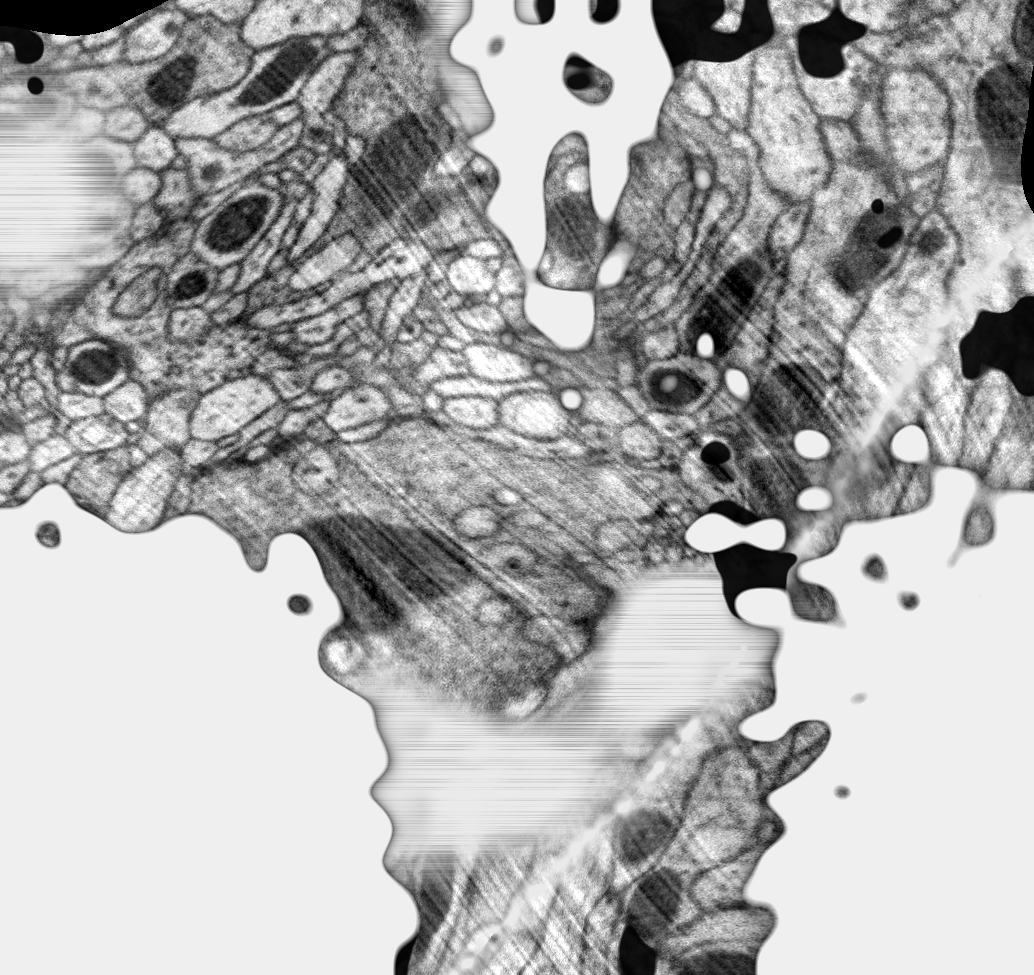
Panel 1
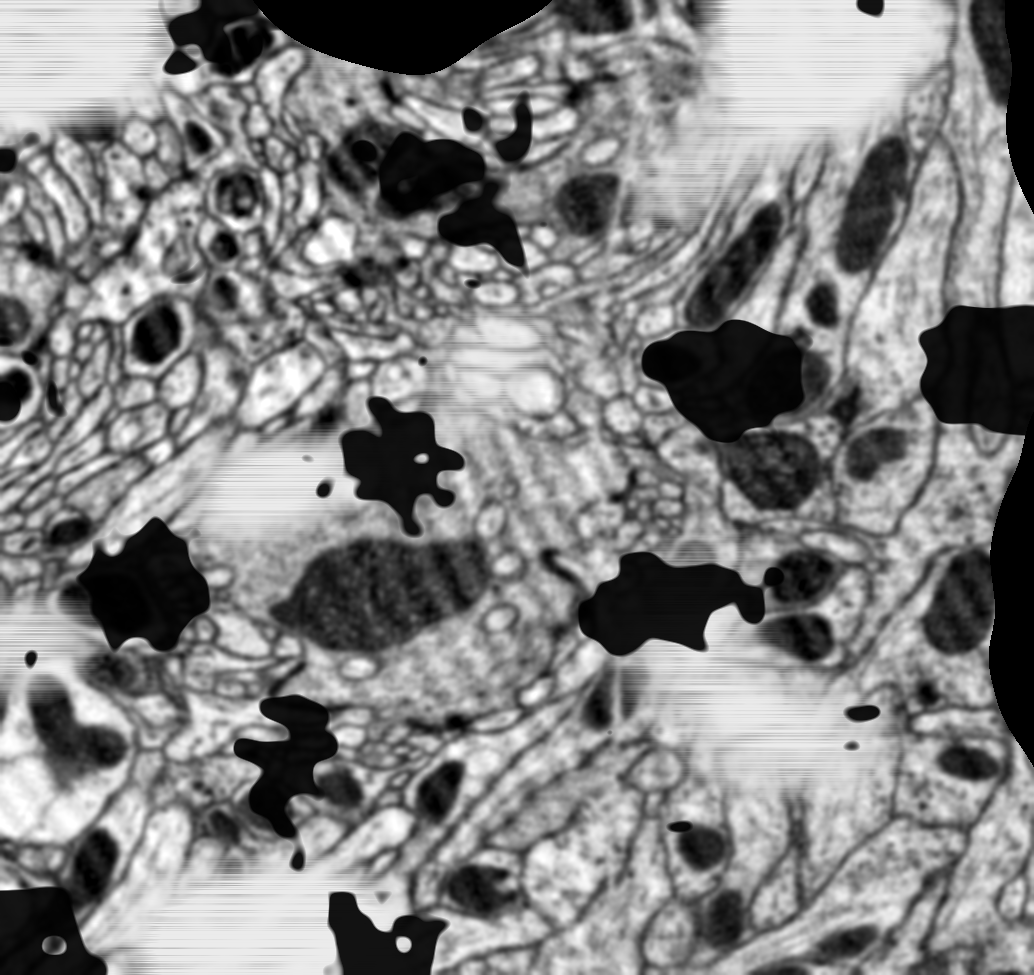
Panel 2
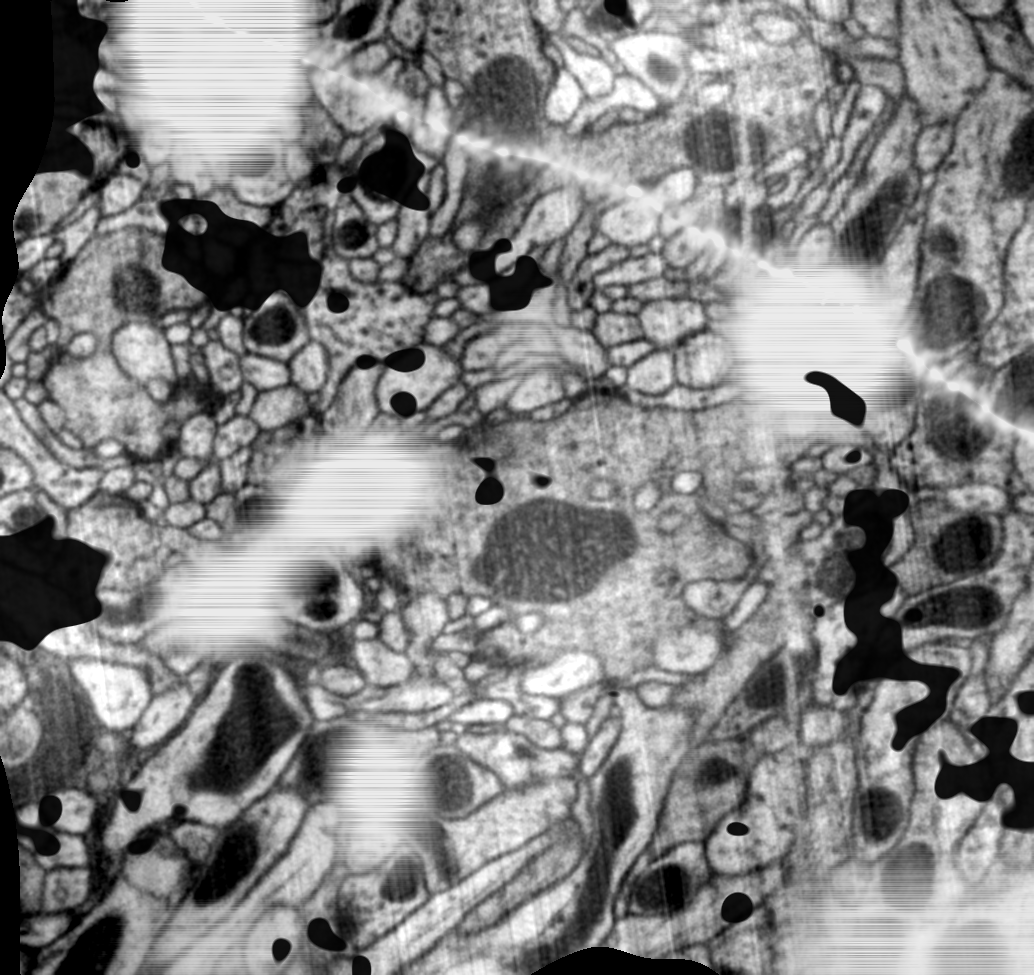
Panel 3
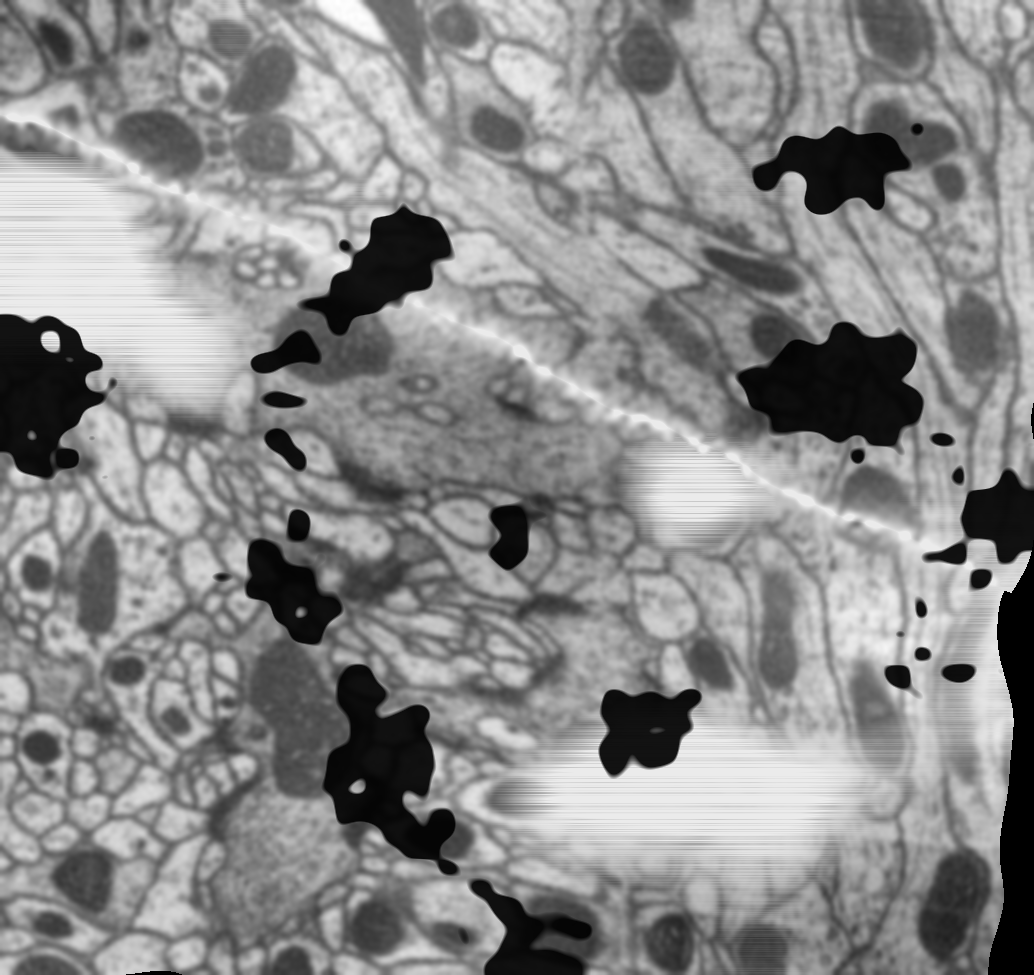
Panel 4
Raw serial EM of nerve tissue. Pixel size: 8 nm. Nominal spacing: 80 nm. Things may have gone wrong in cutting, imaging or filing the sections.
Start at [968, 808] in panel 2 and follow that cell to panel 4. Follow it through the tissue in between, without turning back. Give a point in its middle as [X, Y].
[919, 142]

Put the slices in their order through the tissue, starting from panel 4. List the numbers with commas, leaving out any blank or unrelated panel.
4, 3, 1, 2

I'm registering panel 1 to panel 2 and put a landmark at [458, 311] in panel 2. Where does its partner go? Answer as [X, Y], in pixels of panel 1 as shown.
[447, 338]

